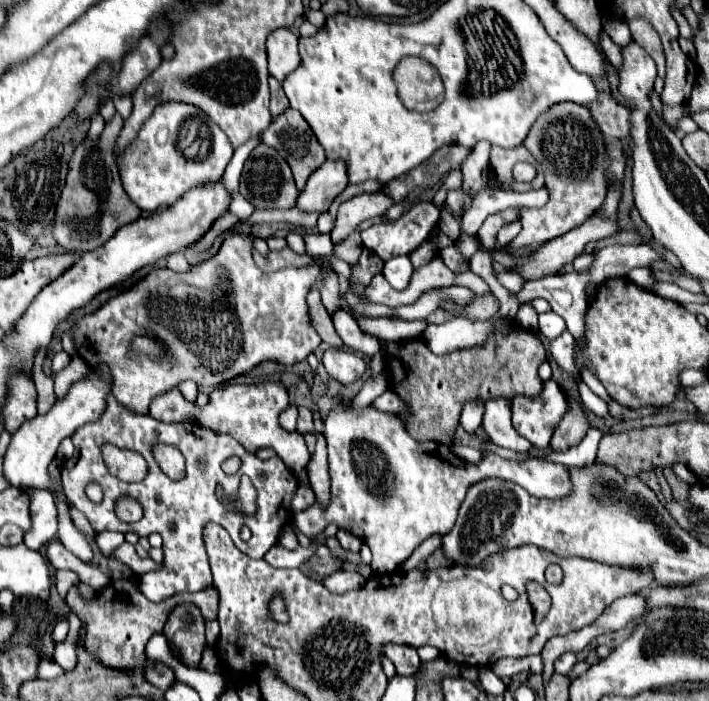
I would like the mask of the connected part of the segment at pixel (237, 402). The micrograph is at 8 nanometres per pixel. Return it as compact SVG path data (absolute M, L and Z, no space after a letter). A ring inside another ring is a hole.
M261 382L257 386L241 386L241 384L231 384L225 388L215 388L209 396L207 406L197 406L193 402L187 402L179 388L173 388L161 398L153 400L153 406L149 406L149 416L163 420L163 422L185 422L185 420L195 420L197 424L211 428L213 432L219 434L231 434L237 438L245 450L255 452L257 448L273 448L283 462L289 466L289 470L299 472L309 464L309 450L305 446L305 440L297 432L287 432L279 426L279 412L289 406L289 394L283 382Z

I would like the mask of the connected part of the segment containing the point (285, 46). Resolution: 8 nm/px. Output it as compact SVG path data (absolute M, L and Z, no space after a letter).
M289 28L273 30L267 38L267 58L269 58L269 74L275 76L279 82L287 78L299 66L299 52L297 52L299 36L293 34Z

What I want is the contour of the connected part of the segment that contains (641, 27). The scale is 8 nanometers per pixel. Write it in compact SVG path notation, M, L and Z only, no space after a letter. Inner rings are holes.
M645 18L629 20L629 30L631 30L633 40L637 44L641 44L653 56L657 70L659 70L657 80L661 80L661 84L663 84L663 80L665 80L665 54L663 54L663 46L661 46L661 38L659 38L657 30L651 28L649 20L645 20Z

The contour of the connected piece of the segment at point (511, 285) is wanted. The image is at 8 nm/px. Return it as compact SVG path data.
M495 272L495 278L497 278L507 290L511 290L511 292L517 292L517 290L523 286L523 282L521 282L513 272L503 272L503 274Z

